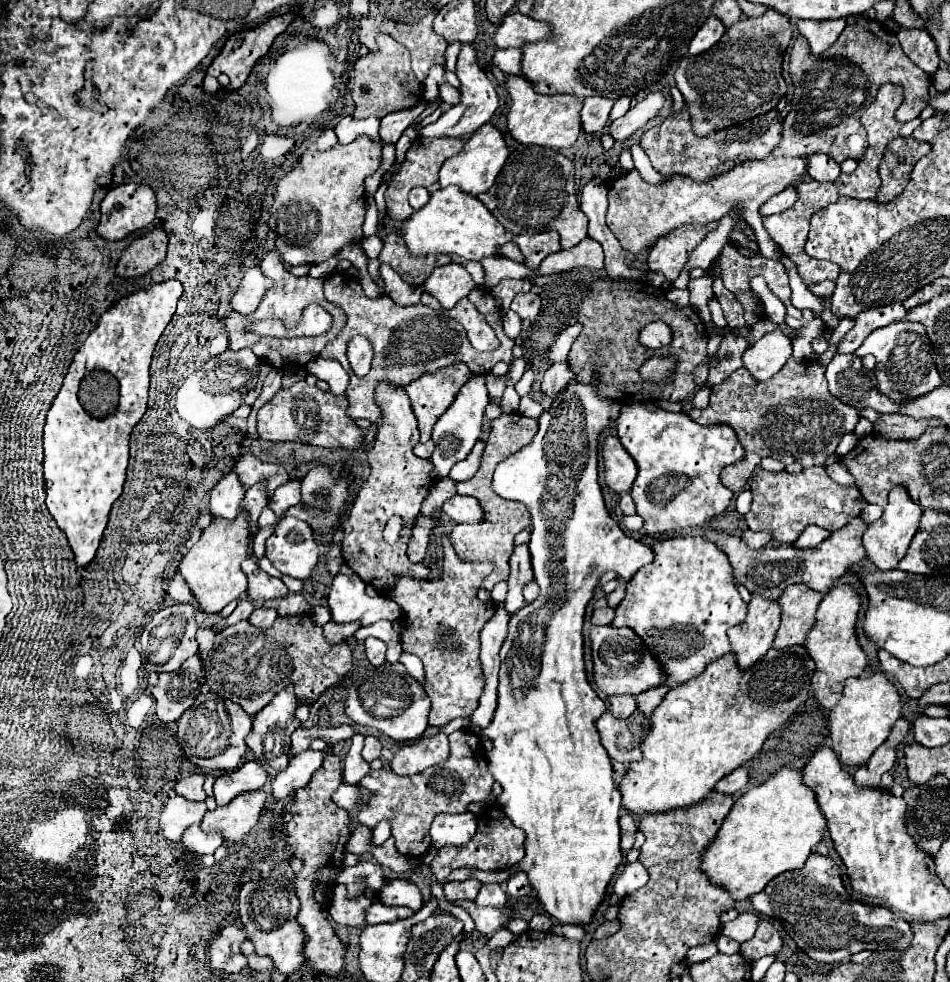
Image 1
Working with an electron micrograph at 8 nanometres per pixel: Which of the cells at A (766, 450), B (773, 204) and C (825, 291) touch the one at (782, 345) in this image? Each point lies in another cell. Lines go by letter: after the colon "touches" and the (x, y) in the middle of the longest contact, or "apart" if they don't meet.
A: touches (770, 377)
B: apart
C: apart

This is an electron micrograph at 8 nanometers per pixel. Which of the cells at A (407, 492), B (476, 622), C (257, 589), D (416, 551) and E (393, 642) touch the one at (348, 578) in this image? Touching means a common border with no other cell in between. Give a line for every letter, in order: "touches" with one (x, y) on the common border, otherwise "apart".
A: touches (356, 573)
B: touches (395, 602)
C: apart
D: apart
E: touches (379, 620)

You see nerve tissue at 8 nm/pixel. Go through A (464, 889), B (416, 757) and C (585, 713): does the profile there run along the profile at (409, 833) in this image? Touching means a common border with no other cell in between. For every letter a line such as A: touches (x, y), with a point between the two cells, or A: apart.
A: apart
B: touches (427, 768)
C: touches (487, 767)

